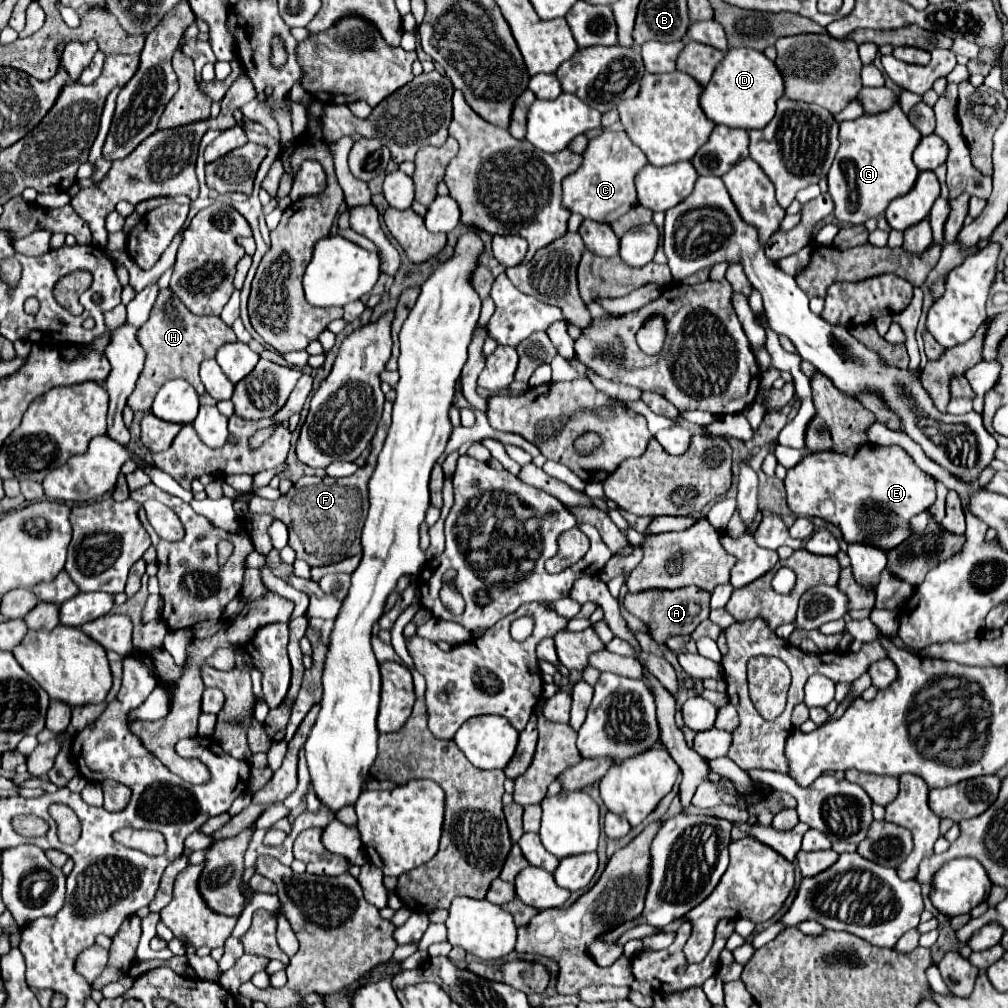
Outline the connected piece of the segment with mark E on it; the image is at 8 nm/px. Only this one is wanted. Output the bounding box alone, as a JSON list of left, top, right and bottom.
[784,445,936,551]

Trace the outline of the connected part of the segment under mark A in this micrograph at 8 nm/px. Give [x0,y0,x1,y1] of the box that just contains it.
[624,587,710,645]

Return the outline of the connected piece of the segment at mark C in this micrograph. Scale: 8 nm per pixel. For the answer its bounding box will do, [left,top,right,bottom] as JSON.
[562,131,646,223]

